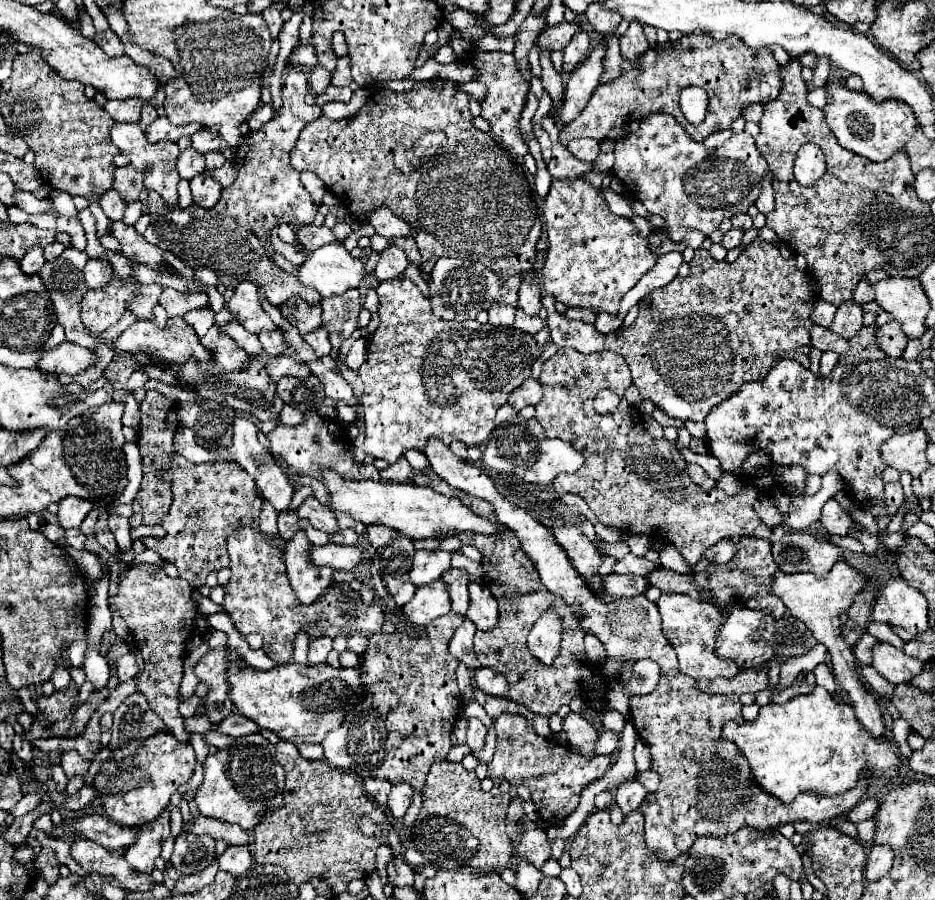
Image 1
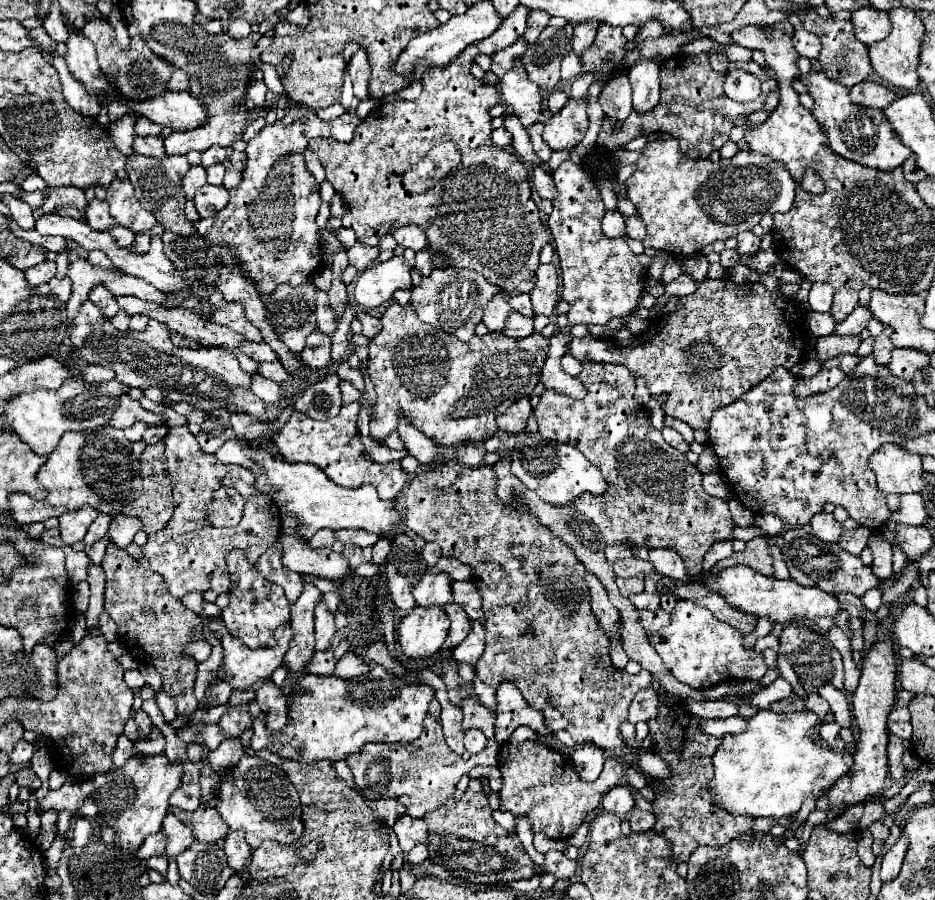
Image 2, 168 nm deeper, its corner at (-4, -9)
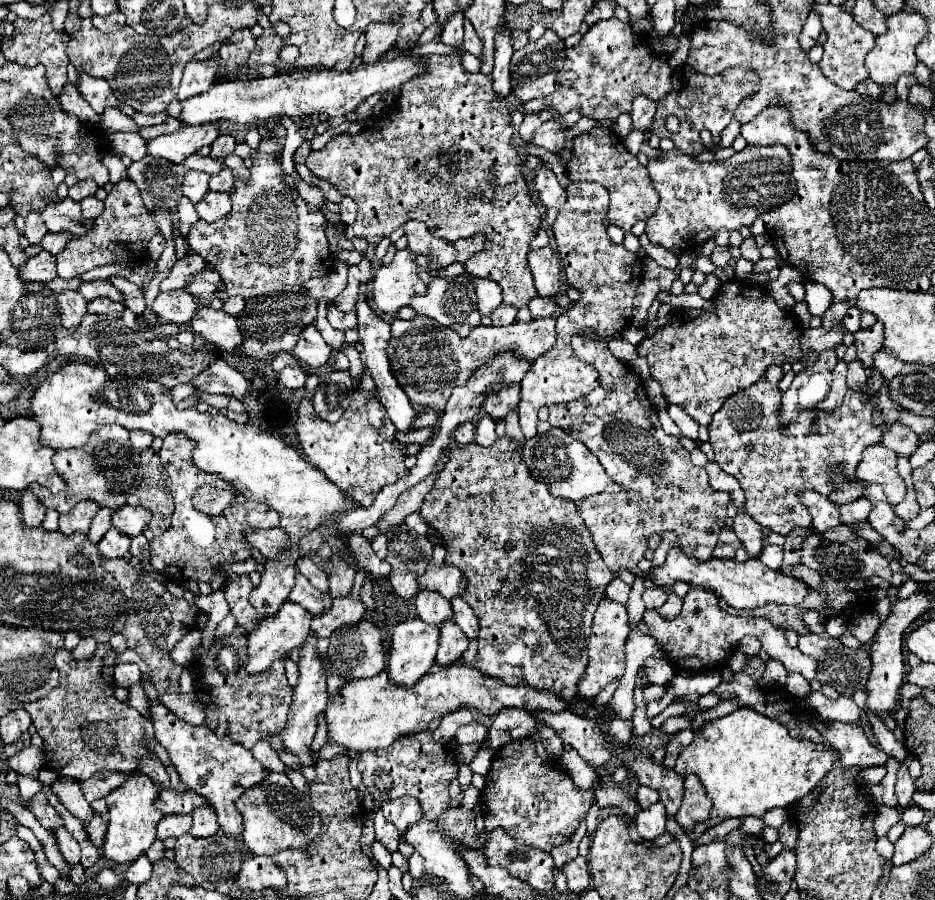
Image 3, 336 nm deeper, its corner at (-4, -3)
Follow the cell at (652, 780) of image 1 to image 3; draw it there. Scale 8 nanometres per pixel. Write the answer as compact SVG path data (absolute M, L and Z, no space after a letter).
M640 786L634 798L636 798L636 804L638 804L642 810L658 802L658 794L656 794L656 790L652 790L652 788L646 788L646 786Z

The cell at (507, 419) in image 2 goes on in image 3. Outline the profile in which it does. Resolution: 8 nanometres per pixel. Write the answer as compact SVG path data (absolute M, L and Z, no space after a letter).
M504 386L488 394L484 402L484 412L490 414L494 420L500 420L510 412L510 408L516 408L518 402L520 402L520 386Z

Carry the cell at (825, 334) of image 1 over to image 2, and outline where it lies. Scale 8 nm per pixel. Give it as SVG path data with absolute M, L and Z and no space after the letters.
M842 354L842 356L836 356L836 360L840 362L840 368L848 374L848 372L852 372L852 368L860 362L860 358L856 356L856 354Z

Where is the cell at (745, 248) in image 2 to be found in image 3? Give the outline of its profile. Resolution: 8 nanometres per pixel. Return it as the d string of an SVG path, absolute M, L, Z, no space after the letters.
M752 236L742 242L740 250L742 250L742 258L746 258L746 260L750 260L750 262L758 262L758 260L760 260L760 248L756 246L756 242L754 242Z

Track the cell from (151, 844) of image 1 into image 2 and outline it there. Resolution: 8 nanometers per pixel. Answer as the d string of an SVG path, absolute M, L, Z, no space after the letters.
M166 814L164 822L162 822L162 832L166 834L166 850L164 850L162 858L166 858L166 860L176 858L180 852L184 852L184 848L188 848L188 844L194 842L190 828L184 826L174 814Z

